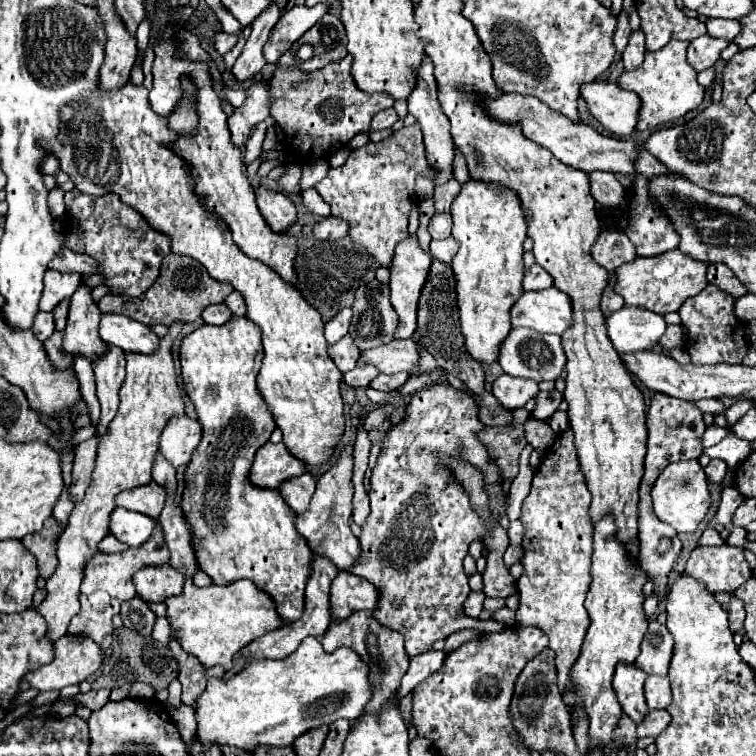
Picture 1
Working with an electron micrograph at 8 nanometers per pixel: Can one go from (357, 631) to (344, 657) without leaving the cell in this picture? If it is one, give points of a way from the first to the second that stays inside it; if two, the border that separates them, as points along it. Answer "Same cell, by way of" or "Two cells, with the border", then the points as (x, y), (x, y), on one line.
Two cells, with the border (319, 638), (327, 653), (332, 653), (342, 646), (352, 648), (354, 652), (357, 652), (370, 667), (370, 682), (373, 685)

